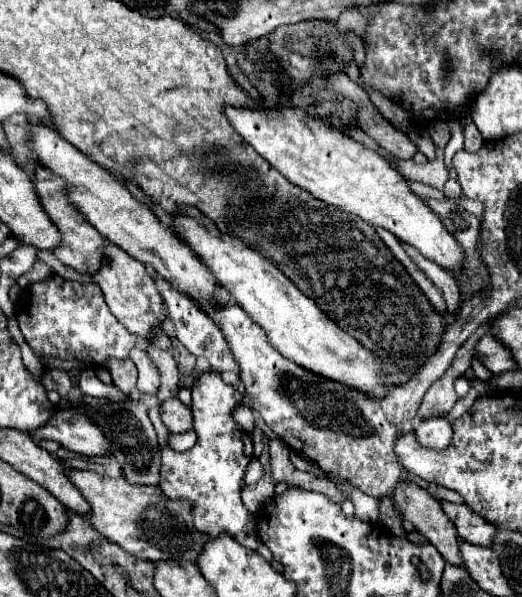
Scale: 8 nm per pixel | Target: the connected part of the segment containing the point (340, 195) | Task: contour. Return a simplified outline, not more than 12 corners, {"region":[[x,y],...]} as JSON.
{"region":[[227,107],[315,199],[463,277],[465,251],[383,155],[301,115]]}

